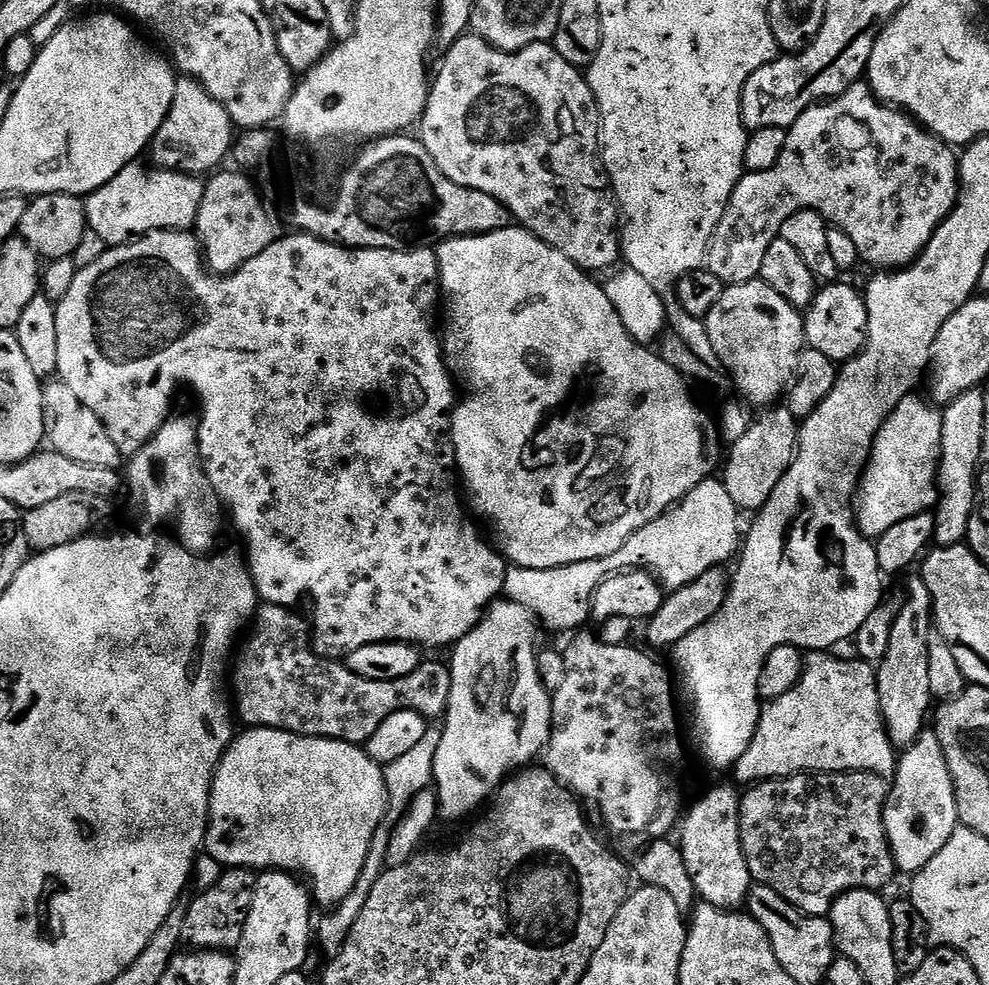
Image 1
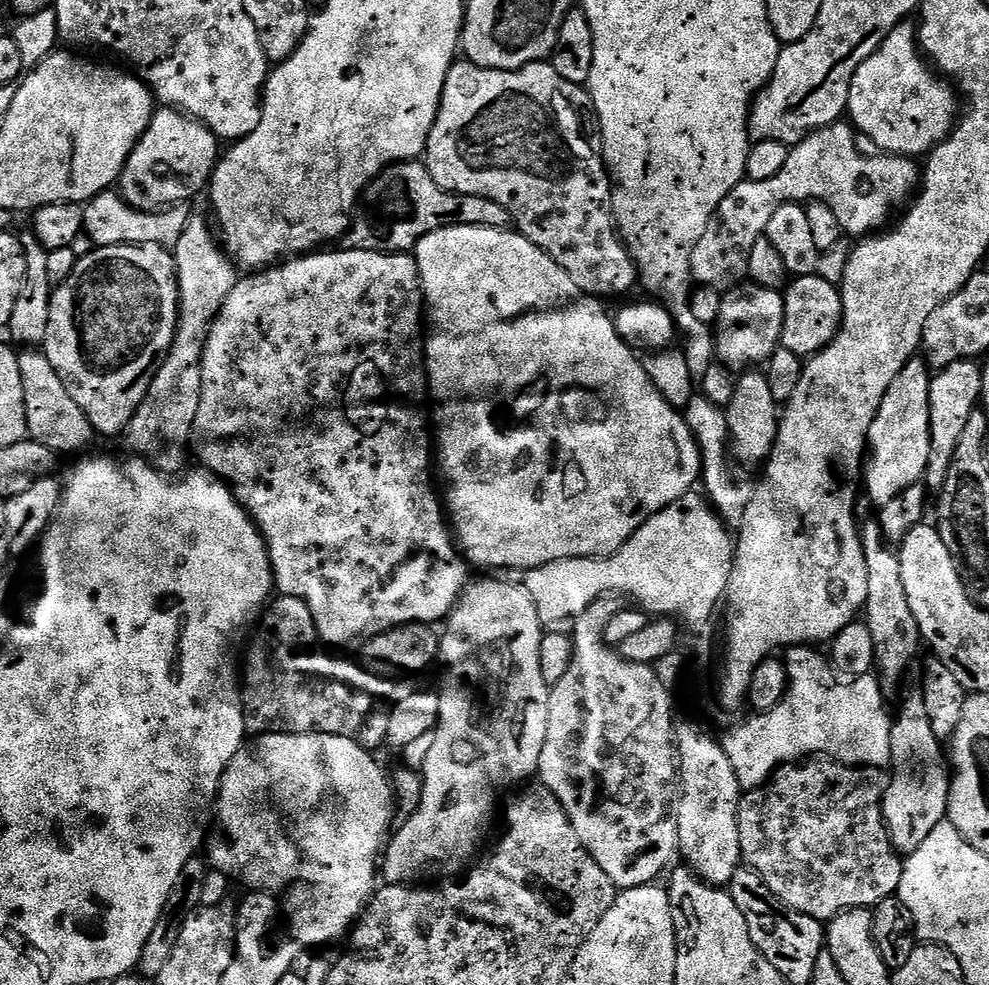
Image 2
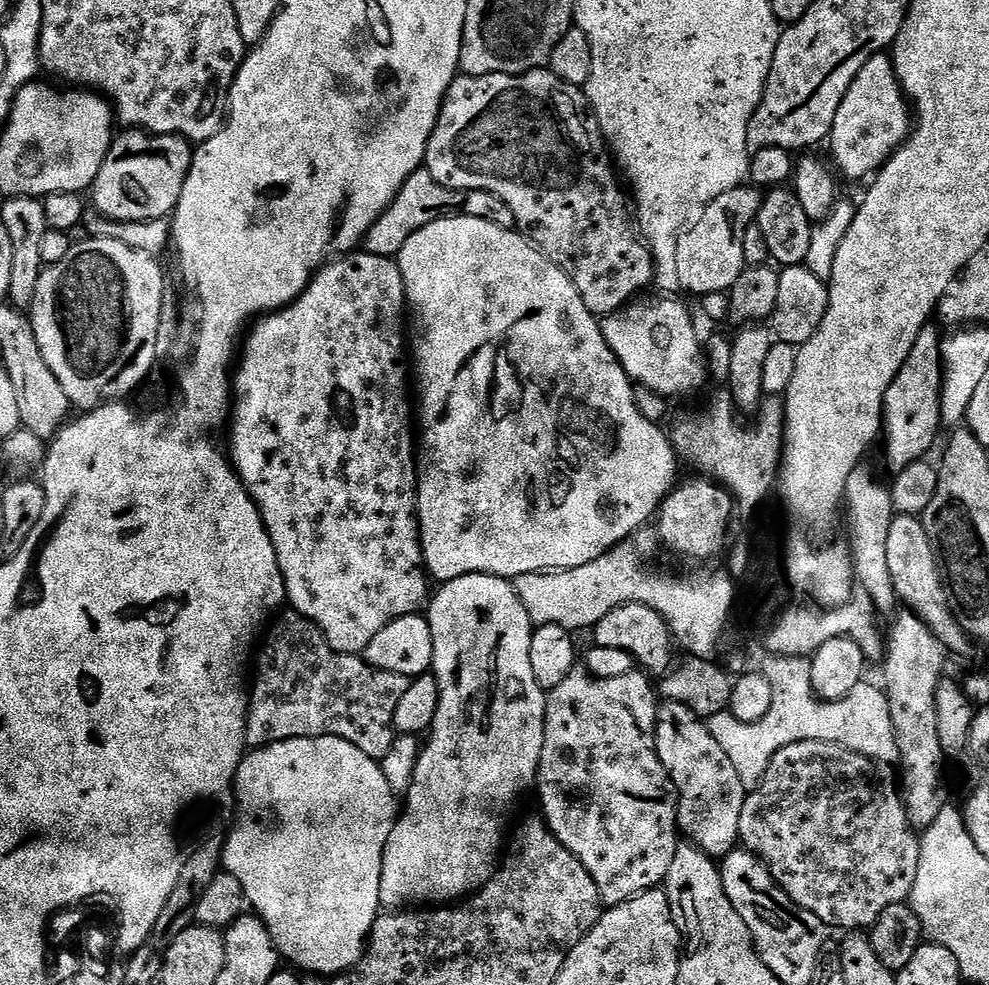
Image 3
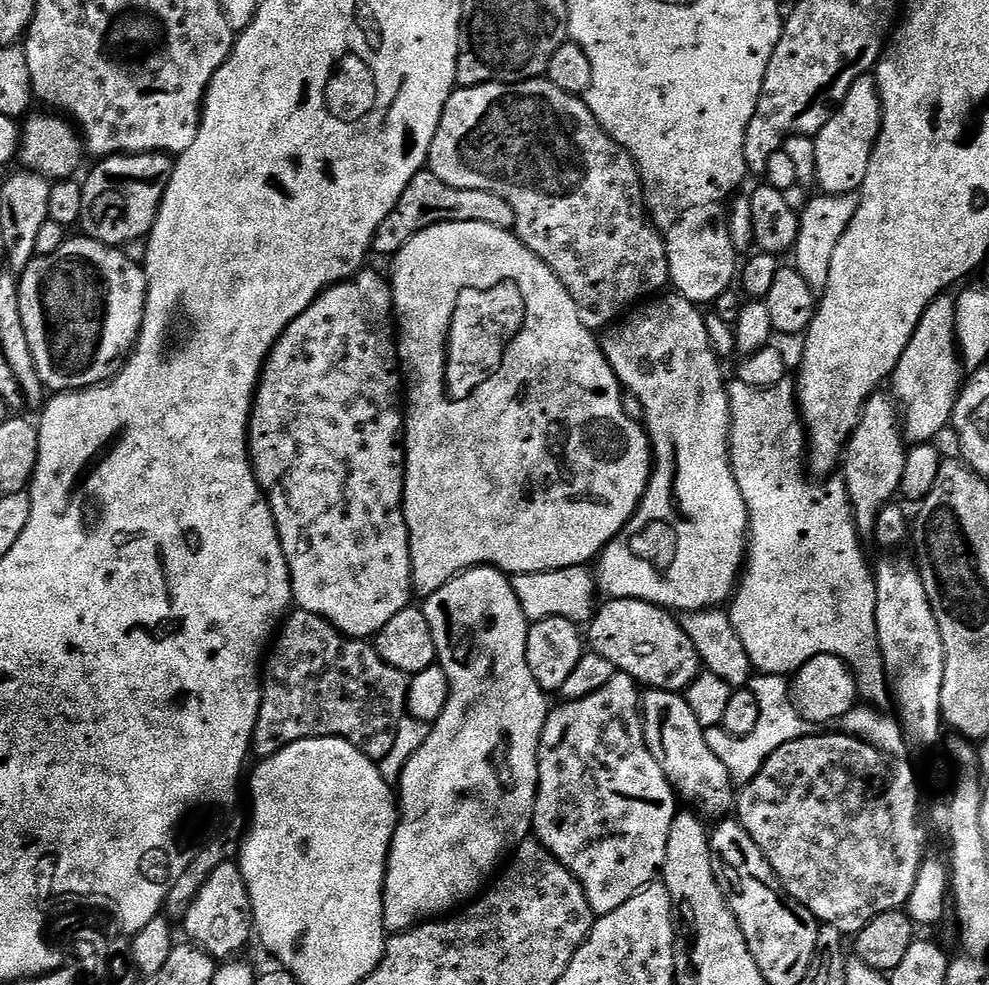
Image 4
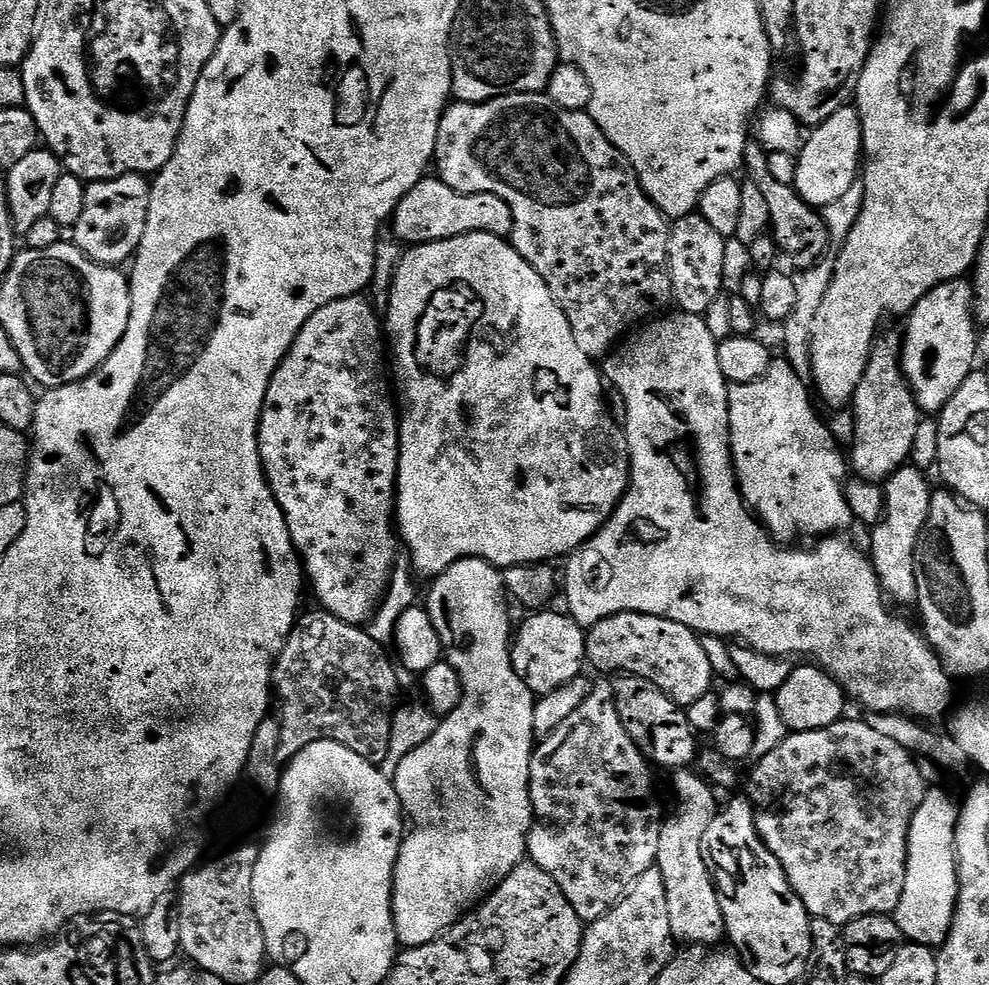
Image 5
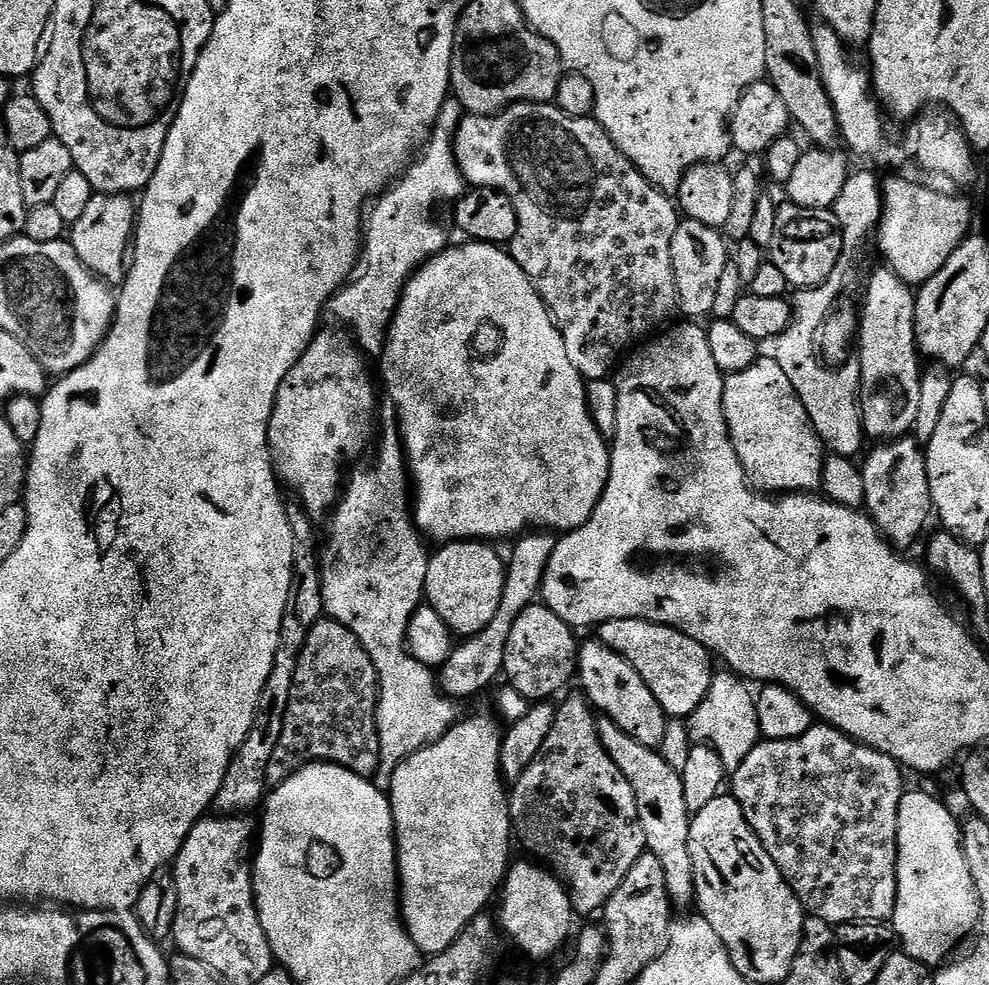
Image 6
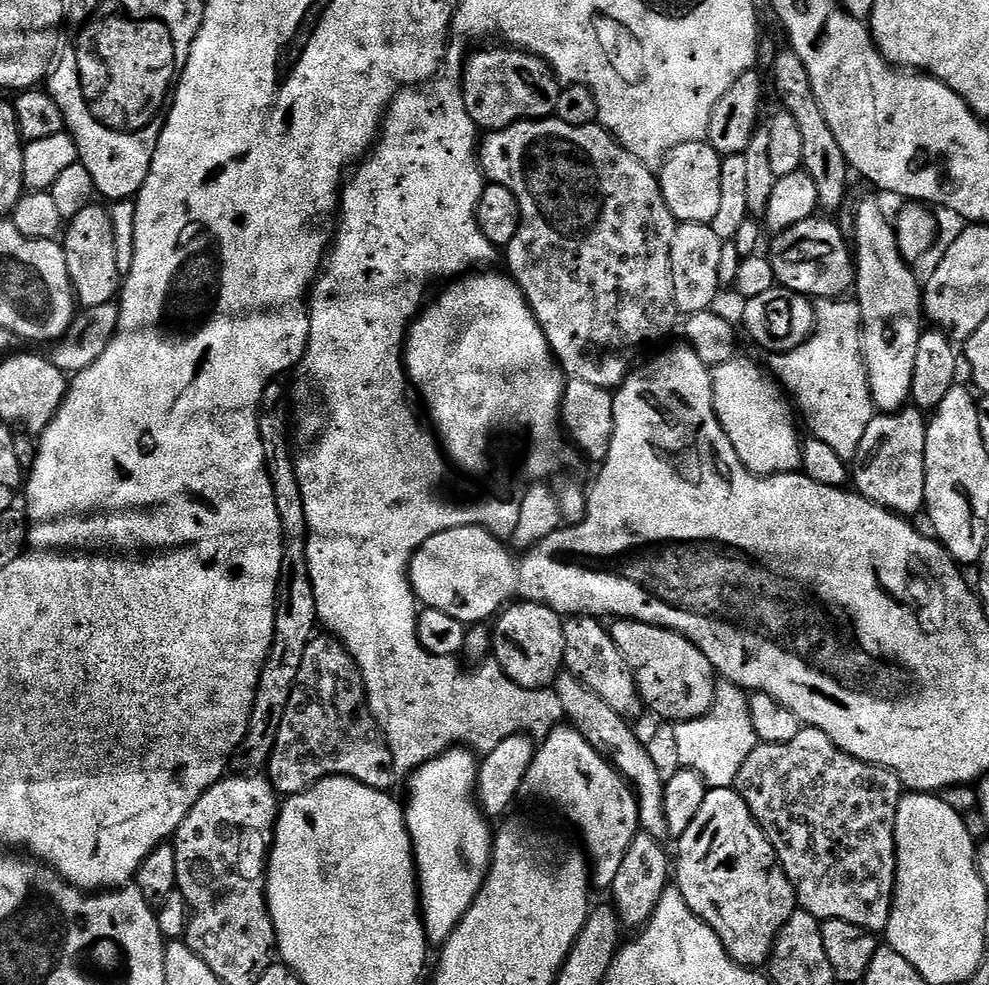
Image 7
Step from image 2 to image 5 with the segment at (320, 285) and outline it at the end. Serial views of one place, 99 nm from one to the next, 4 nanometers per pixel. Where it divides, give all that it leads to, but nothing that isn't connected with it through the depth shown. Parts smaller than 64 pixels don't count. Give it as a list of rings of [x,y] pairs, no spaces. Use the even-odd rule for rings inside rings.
[[[361,294],[358,296],[351,296],[350,298],[338,298],[338,302],[330,302],[330,306],[322,306],[322,310],[318,310],[318,314],[310,314],[310,318],[306,322],[306,326],[302,326],[302,330],[298,334],[298,338],[294,338],[294,342],[290,346],[290,350],[286,354],[286,358],[278,366],[278,370],[272,375],[270,386],[266,390],[266,398],[264,399],[264,409],[260,415],[260,461],[264,463],[264,477],[268,480],[270,490],[274,494],[274,498],[278,502],[278,506],[284,515],[286,526],[290,530],[290,538],[292,544],[296,548],[296,554],[300,557],[303,575],[312,583],[312,592],[320,599],[319,607],[323,611],[334,614],[342,622],[347,624],[354,624],[357,626],[364,626],[371,621],[375,616],[377,607],[384,595],[388,590],[388,584],[392,581],[394,569],[396,564],[396,544],[398,548],[398,532],[394,527],[394,513],[396,511],[396,475],[400,469],[400,418],[398,415],[398,404],[394,399],[393,389],[390,387],[390,380],[384,377],[384,356],[386,360],[386,328],[382,323],[382,316],[376,313],[376,308],[367,300],[367,295]]]

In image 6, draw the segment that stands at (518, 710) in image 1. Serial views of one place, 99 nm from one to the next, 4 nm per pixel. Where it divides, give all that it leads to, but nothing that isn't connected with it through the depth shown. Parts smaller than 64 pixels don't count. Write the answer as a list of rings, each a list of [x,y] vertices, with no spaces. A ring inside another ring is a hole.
[[[458,540],[443,545],[441,552],[432,552],[428,567],[422,573],[424,596],[427,603],[431,604],[438,614],[446,622],[446,626],[460,638],[473,636],[474,633],[483,630],[488,623],[498,614],[498,606],[502,602],[502,590],[504,589],[504,577],[506,575],[506,564],[495,552],[495,547],[484,542],[475,540]],[[468,716],[465,720],[463,717],[457,719],[445,736],[419,748],[390,773],[400,915],[414,946],[425,957],[447,950],[471,920],[481,915],[491,900],[493,903],[507,877],[514,829],[508,812],[510,796],[500,771],[501,739],[502,728],[490,717]]]

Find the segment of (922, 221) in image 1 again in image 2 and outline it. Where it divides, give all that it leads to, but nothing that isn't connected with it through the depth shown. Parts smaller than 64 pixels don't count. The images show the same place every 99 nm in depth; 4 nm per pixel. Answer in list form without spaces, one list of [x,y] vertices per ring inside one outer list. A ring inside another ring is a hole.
[[[837,122],[827,124],[816,132],[809,132],[803,140],[795,141],[789,147],[786,164],[770,178],[765,180],[741,180],[718,206],[716,213],[710,218],[702,238],[692,248],[692,278],[696,284],[714,286],[721,290],[735,288],[748,276],[750,266],[750,250],[754,242],[765,239],[770,218],[778,211],[778,206],[797,202],[826,201],[834,210],[841,229],[855,238],[863,238],[881,231],[897,215],[896,207],[907,205],[914,189],[921,183],[922,168],[911,155],[876,154],[867,156],[856,145],[858,132],[851,123]]]

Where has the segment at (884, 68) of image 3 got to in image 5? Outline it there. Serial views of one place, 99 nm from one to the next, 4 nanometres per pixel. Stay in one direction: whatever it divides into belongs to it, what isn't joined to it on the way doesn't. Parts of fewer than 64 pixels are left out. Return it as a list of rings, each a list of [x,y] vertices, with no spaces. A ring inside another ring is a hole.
[[[849,106],[830,114],[826,122],[815,125],[807,133],[804,148],[796,162],[797,194],[817,210],[838,201],[850,186],[854,186],[862,172],[864,155],[864,127],[855,107]]]

